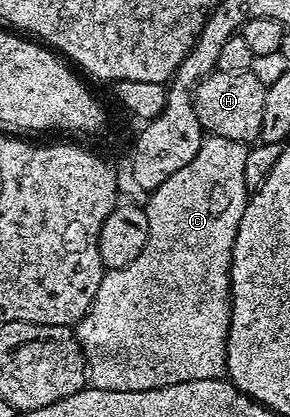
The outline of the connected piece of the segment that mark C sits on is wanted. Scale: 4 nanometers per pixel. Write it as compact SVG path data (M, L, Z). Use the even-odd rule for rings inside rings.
M203 139L200 150L188 166L176 170L168 182L162 182L158 188L149 193L145 201L148 218L148 242L144 242L144 250L128 266L112 268L102 273L100 290L96 290L96 298L92 306L84 314L84 318L76 325L78 341L86 359L86 375L89 387L113 392L139 392L140 390L156 390L164 386L172 386L180 382L193 380L221 380L226 376L226 343L228 342L228 326L230 325L230 267L232 266L232 246L236 242L236 230L240 230L240 218L244 218L244 206L248 199L248 189L244 180L244 162L248 159L248 148L240 140Z

